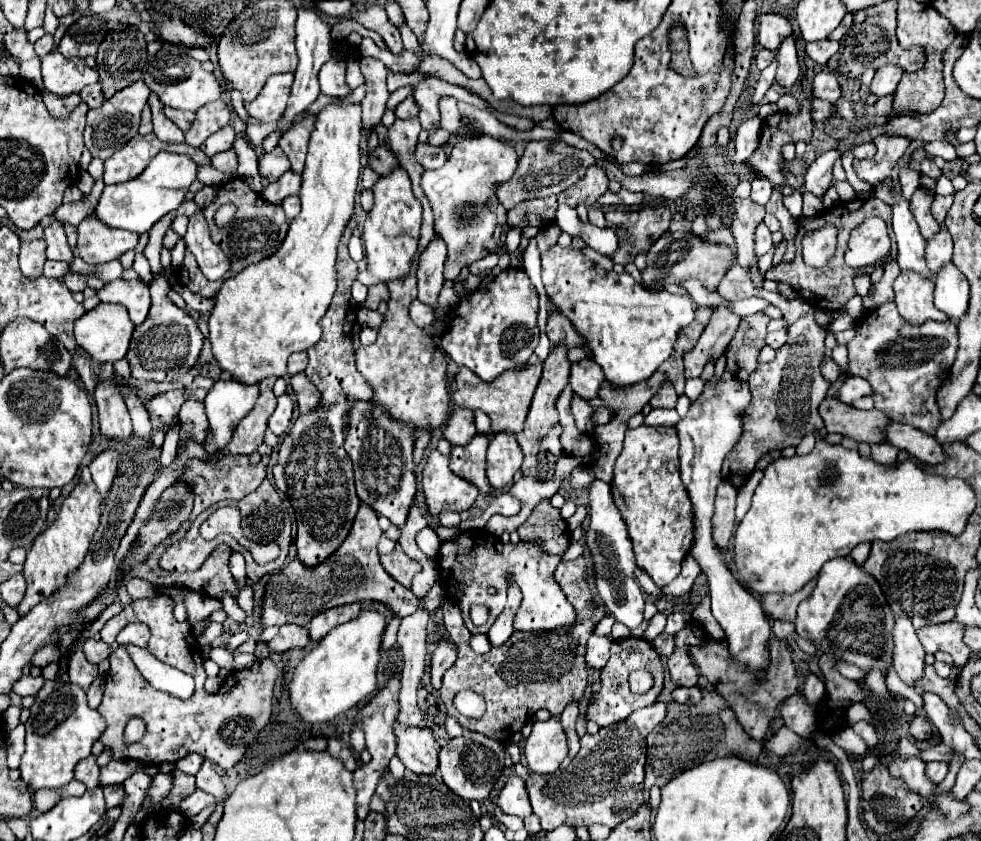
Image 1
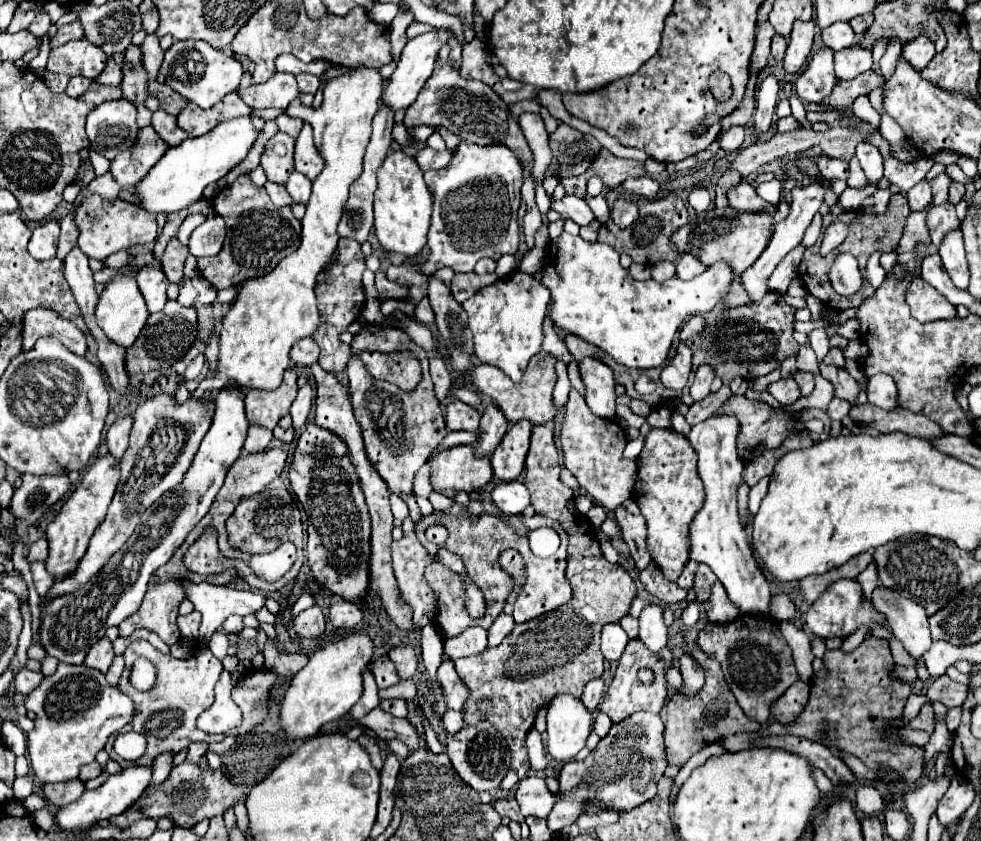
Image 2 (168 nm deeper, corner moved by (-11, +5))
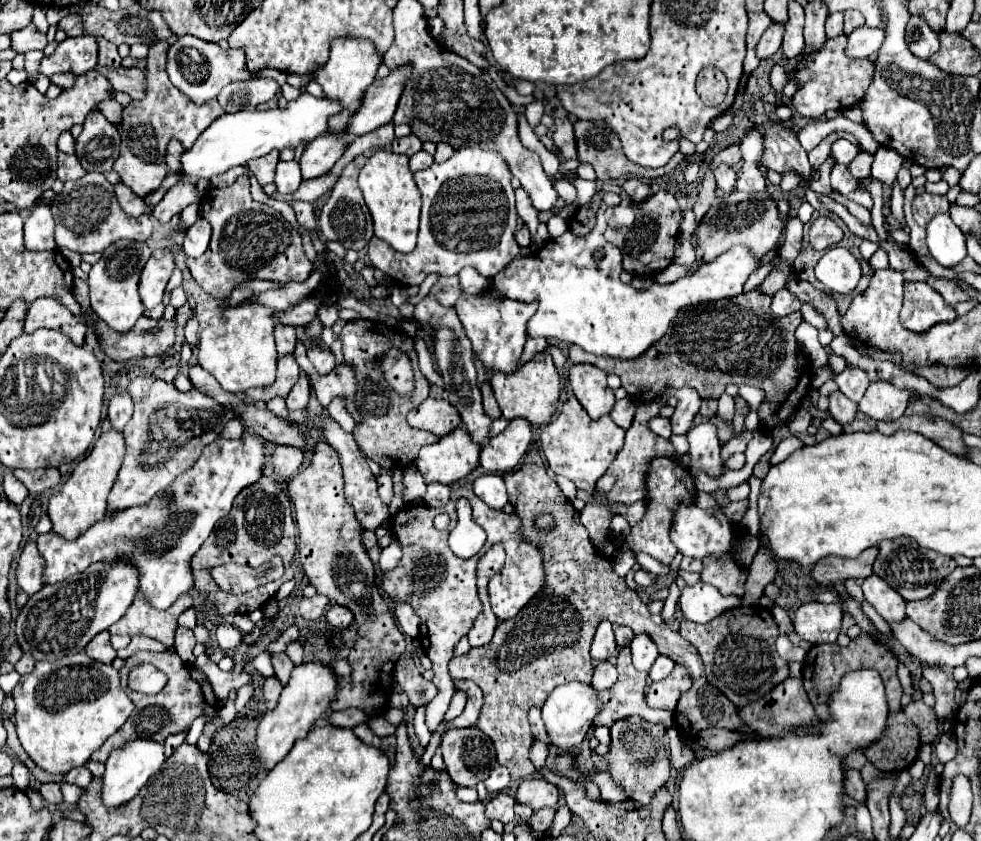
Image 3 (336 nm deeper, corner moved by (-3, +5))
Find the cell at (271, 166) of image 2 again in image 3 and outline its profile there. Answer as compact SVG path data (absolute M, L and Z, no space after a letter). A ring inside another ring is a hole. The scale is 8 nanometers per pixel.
M271 151L271 153L267 153L267 155L263 155L263 157L253 159L251 163L247 163L247 169L255 175L255 179L259 181L259 185L267 185L267 183L273 183L277 161L279 161L279 153Z

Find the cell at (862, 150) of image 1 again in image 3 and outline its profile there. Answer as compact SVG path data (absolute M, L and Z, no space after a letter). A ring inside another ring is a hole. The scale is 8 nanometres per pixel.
M839 139L831 145L831 157L835 159L835 163L841 163L841 165L849 165L857 157L857 153L859 149L845 139Z

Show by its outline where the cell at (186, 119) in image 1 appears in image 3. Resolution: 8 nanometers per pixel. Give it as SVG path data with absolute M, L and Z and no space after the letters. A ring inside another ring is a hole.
M97 65L95 71L99 71L111 85L115 91L123 91L127 95L131 95L131 99L143 99L145 95L145 77L143 71L137 67L103 67Z

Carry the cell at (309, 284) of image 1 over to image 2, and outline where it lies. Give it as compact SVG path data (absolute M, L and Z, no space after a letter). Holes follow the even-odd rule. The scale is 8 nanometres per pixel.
M357 67L353 73L333 77L323 89L323 105L319 109L301 107L295 99L286 110L290 117L311 123L315 147L325 159L321 175L313 181L313 193L307 203L307 213L301 219L303 233L301 245L295 253L283 259L271 273L255 279L245 279L239 285L237 299L221 321L221 353L217 375L209 381L201 381L197 389L201 395L213 387L239 385L245 389L277 389L281 385L283 371L289 367L291 347L305 337L311 337L321 323L317 307L317 277L325 271L337 253L337 225L343 217L349 187L363 173L363 155L371 137L371 123L381 99L381 75L377 69Z

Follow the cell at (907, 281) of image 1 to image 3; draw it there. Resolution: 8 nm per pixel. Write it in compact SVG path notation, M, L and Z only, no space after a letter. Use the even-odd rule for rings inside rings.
M905 283L905 299L901 309L901 323L905 329L923 333L931 327L957 319L957 311L927 283Z

